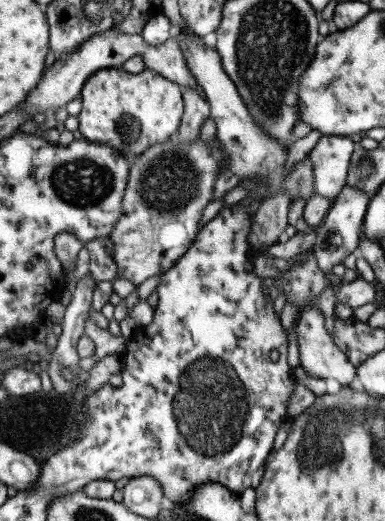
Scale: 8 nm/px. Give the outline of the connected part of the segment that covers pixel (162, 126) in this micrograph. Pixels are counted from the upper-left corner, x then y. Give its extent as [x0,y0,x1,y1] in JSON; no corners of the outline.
[78,66,183,163]

